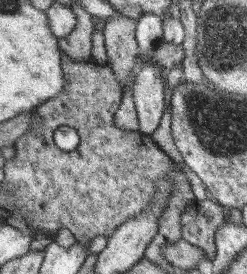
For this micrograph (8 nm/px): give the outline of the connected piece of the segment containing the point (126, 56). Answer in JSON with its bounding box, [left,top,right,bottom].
[103,16,139,92]

